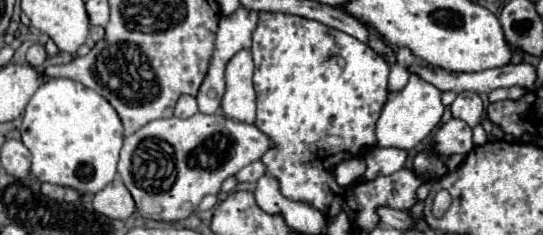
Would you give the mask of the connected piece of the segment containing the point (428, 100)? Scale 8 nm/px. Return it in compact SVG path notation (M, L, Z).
M411 73L411 79L405 85L405 89L401 93L393 93L383 105L383 111L375 125L377 147L395 147L409 151L417 143L421 143L433 131L435 125L439 125L441 115L443 115L441 91L431 83L423 81L417 73Z

